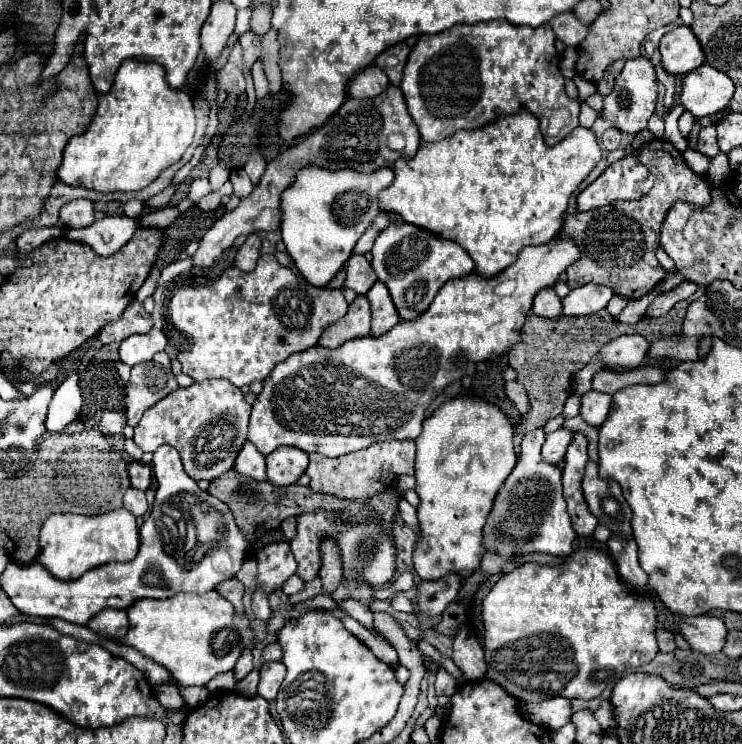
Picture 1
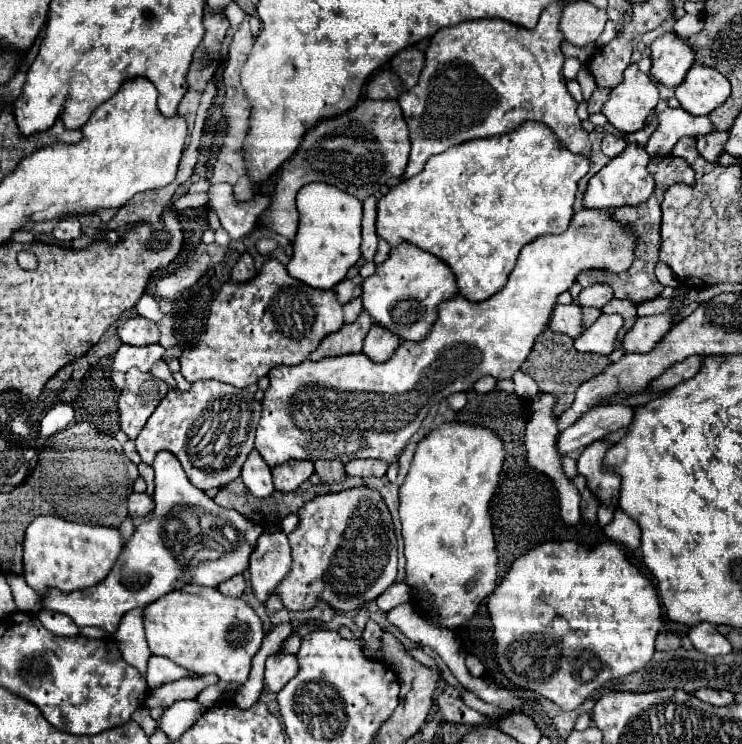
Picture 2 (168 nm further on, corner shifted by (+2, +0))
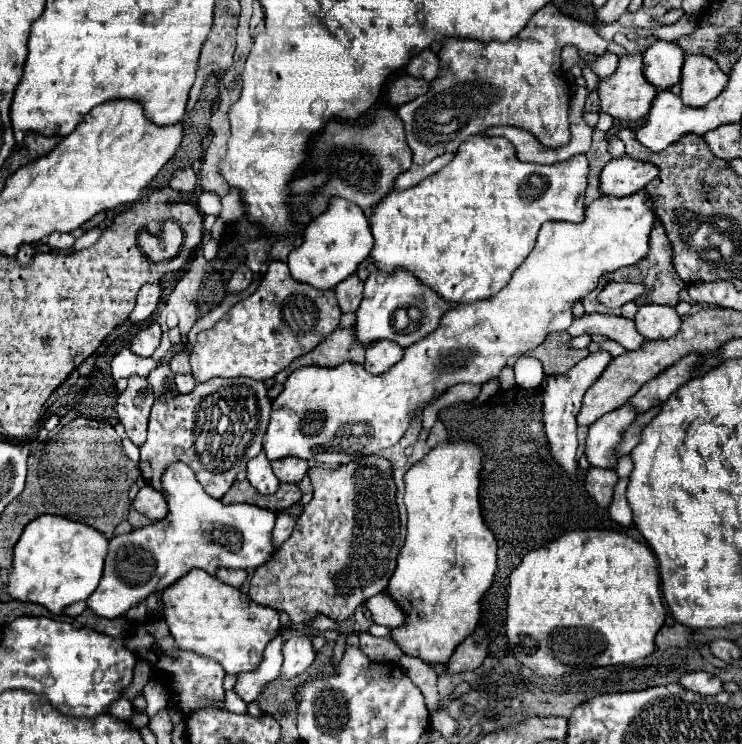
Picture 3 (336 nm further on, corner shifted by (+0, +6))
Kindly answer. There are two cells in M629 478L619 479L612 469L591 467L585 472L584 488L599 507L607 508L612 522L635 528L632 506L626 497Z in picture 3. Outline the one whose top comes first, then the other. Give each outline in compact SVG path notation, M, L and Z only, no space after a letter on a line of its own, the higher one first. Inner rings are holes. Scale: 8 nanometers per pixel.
M591 467L585 472L584 488L599 507L608 508L618 480L615 470Z
M629 478L618 480L607 510L612 522L616 522L623 528L635 528L632 506L626 497L628 482Z

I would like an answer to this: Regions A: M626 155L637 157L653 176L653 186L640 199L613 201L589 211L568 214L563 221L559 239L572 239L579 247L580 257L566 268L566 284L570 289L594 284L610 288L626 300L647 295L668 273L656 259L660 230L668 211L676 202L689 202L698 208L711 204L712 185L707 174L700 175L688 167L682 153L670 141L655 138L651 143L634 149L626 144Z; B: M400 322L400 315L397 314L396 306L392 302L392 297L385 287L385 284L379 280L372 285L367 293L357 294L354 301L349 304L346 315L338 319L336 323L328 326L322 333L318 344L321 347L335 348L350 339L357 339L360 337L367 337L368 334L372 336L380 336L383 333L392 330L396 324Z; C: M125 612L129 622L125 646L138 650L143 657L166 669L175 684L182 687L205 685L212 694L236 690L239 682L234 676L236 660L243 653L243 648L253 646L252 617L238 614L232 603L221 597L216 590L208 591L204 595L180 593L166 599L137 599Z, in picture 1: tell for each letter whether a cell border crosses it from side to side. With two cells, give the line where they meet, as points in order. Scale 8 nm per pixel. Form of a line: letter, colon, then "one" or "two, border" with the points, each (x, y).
A: one
B: two, border (365, 293), (371, 314), (371, 333)
C: two, border (233, 670), (216, 674), (206, 685)

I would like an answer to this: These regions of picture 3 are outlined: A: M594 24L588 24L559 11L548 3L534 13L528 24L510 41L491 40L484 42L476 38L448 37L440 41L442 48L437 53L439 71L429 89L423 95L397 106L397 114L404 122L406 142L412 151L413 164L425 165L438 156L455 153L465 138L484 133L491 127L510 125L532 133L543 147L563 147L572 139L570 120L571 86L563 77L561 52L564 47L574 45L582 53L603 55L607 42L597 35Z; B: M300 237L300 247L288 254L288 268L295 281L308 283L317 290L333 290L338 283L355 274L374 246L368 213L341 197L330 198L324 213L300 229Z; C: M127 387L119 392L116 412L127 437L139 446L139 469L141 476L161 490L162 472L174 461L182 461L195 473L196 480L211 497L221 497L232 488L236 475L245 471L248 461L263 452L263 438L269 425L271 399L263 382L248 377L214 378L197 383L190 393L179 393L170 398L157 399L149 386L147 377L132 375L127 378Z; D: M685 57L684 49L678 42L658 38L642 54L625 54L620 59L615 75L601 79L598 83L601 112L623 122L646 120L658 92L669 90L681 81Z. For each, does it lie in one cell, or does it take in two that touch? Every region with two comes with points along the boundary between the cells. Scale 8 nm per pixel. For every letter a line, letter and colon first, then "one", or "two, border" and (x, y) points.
A: one
B: one
C: two, border (157, 399), (151, 405), (145, 441), (139, 446)
D: two, border (642, 53), (643, 74), (659, 90)

